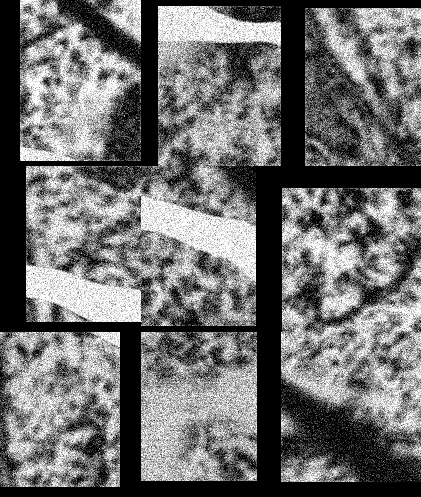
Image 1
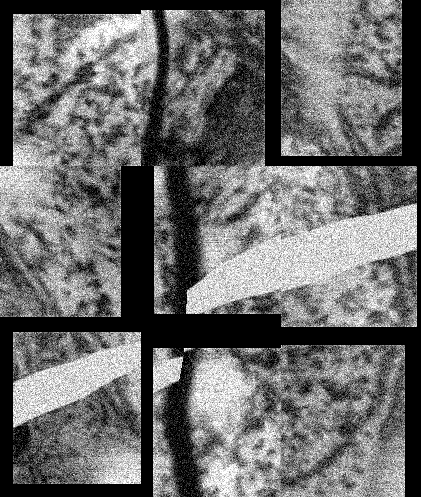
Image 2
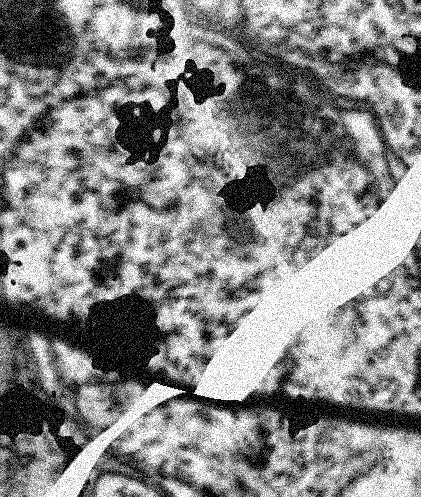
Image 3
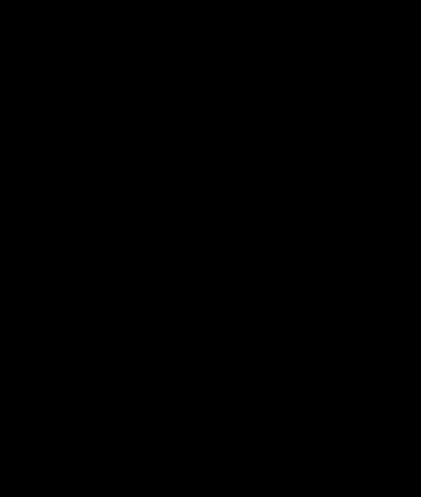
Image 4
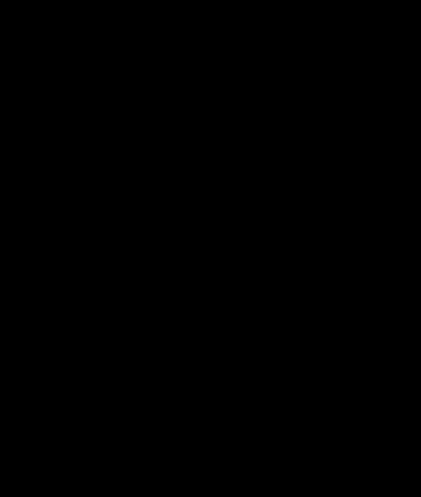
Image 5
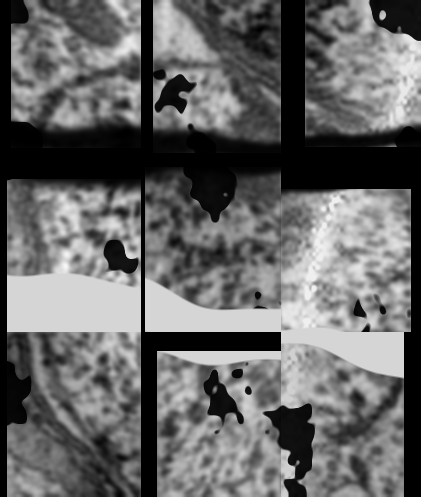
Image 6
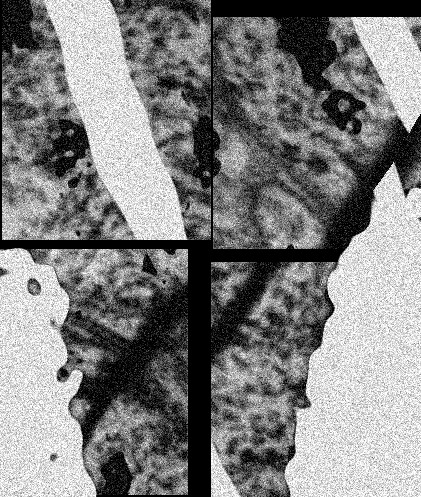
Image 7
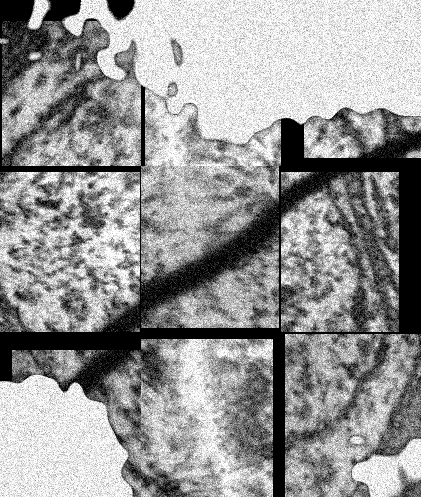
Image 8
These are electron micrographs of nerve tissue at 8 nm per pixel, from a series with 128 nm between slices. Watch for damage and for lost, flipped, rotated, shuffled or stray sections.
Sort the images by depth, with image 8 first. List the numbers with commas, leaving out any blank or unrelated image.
8, 7, 2, 3, 1, 6

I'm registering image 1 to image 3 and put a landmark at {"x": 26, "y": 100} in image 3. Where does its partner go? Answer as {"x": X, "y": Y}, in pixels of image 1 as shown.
{"x": 82, "y": 206}

